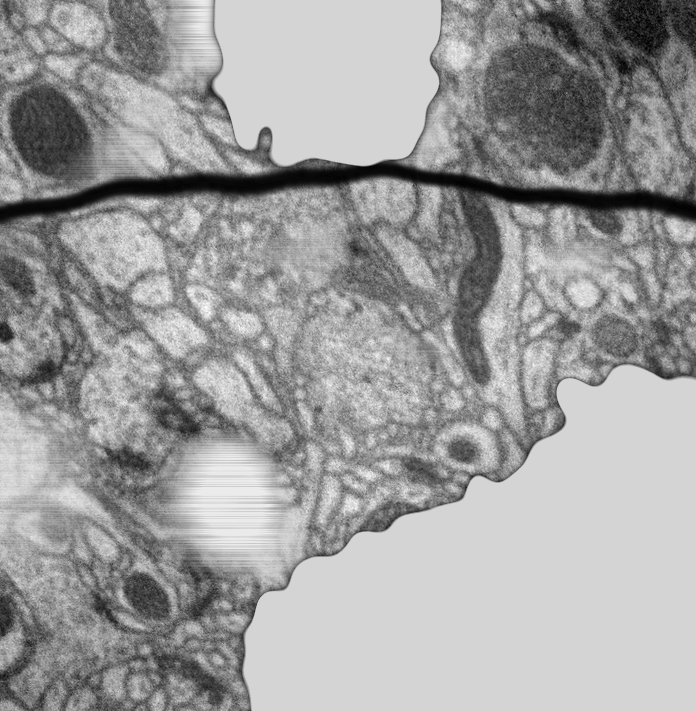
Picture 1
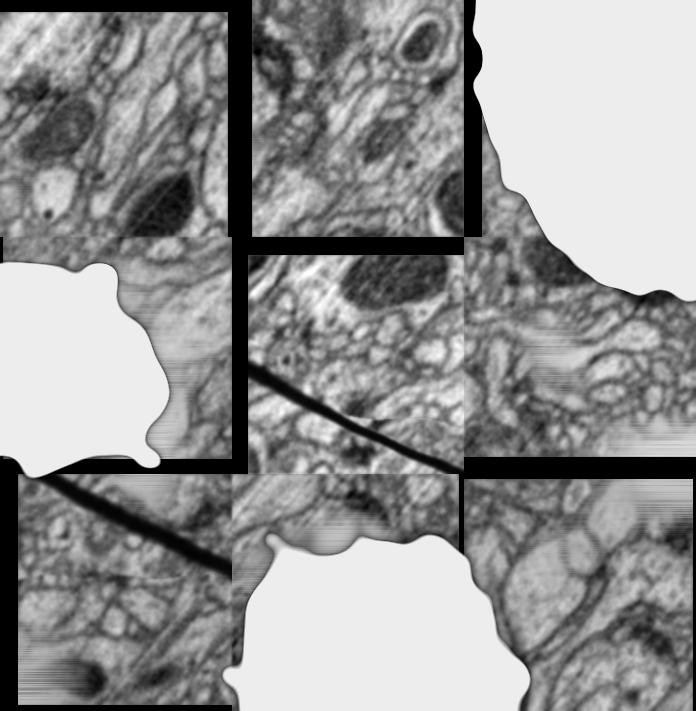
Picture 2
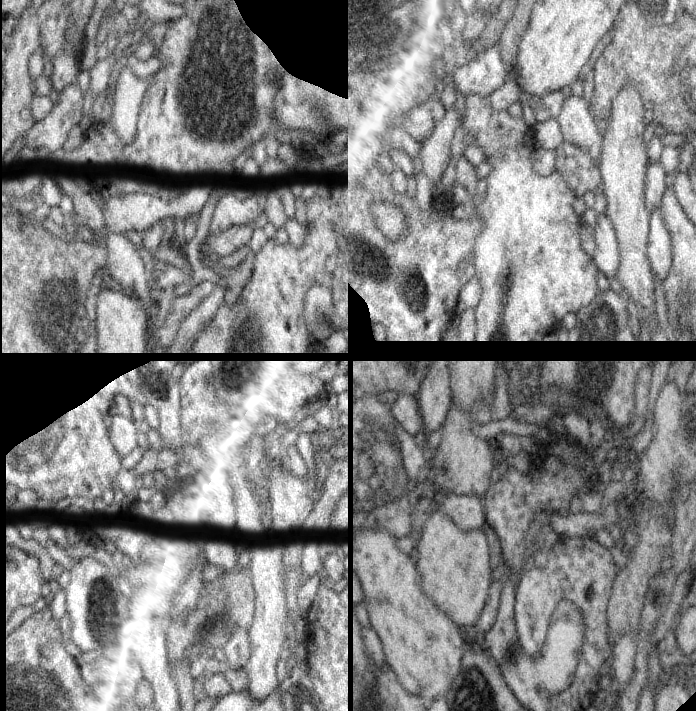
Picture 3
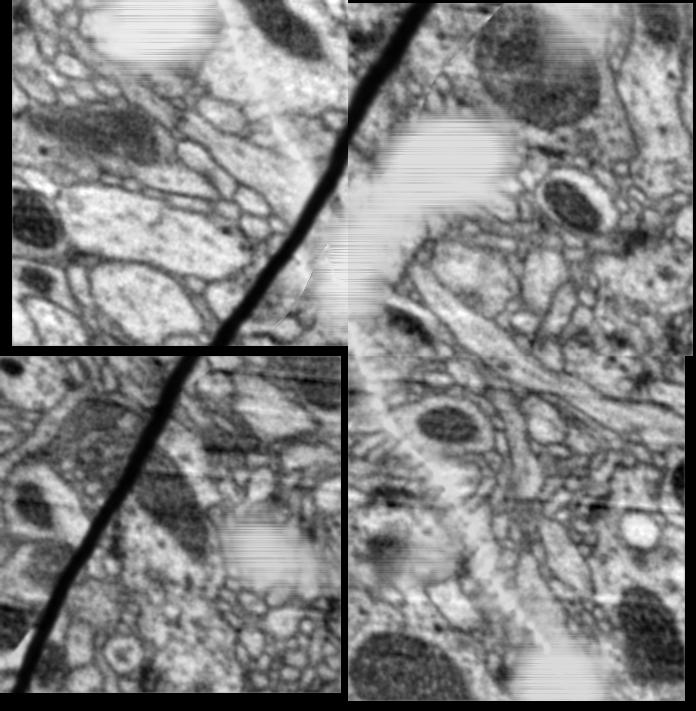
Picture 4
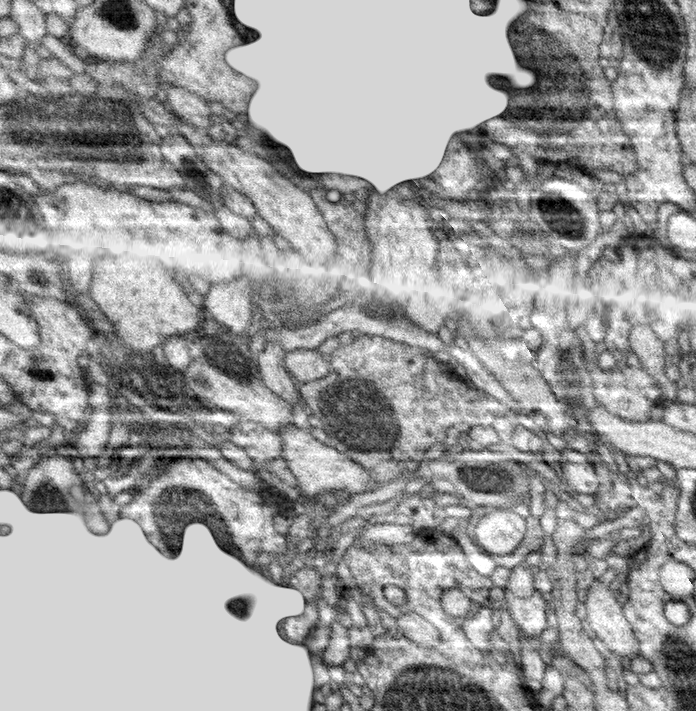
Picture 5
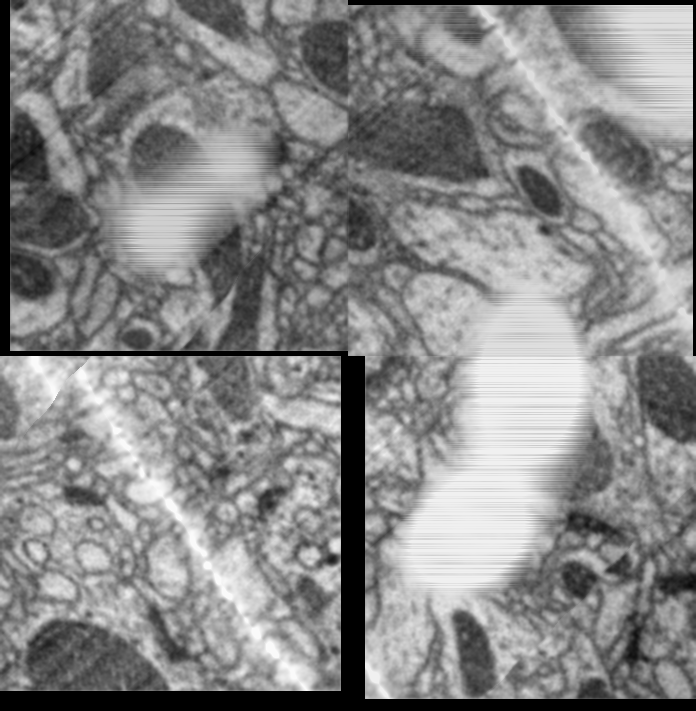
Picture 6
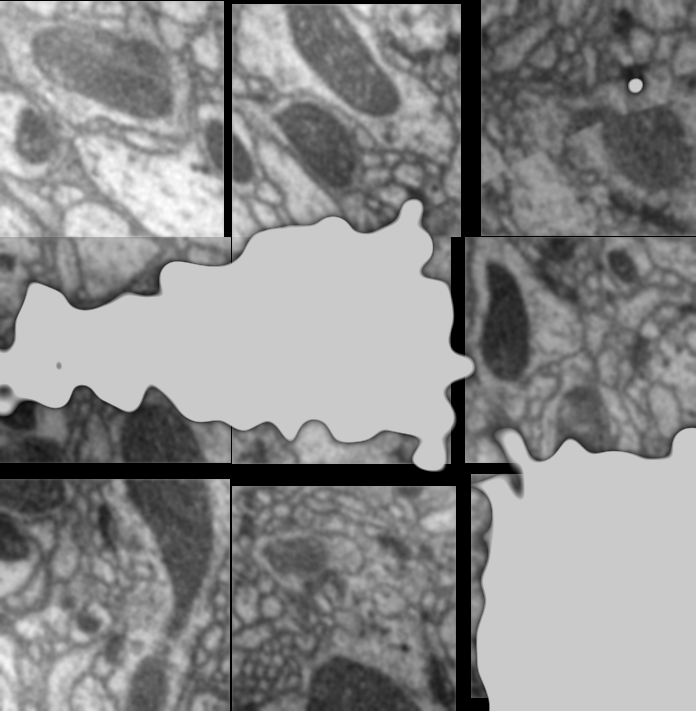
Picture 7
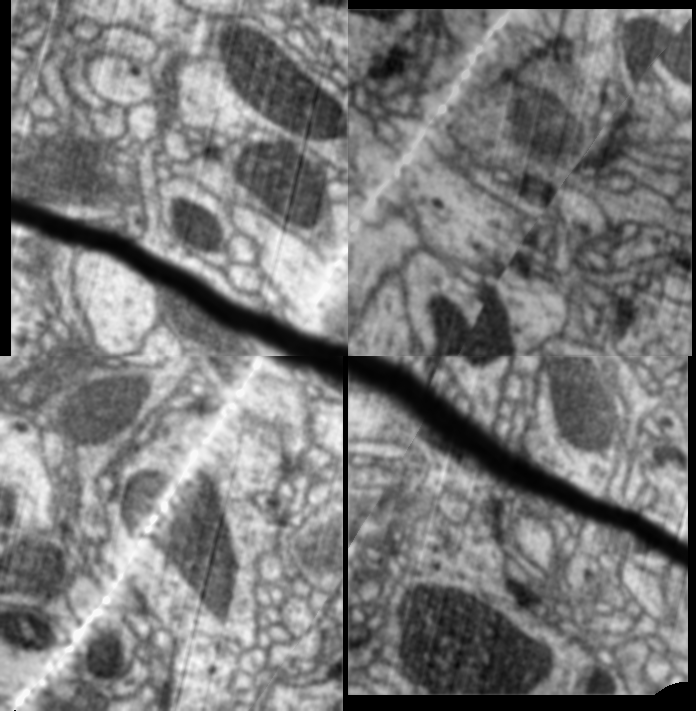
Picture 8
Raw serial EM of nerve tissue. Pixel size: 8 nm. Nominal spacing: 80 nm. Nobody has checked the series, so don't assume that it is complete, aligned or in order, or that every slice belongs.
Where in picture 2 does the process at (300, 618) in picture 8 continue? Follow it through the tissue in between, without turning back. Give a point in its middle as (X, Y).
(614, 364)

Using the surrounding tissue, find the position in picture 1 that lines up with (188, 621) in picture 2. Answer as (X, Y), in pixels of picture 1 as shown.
(527, 392)

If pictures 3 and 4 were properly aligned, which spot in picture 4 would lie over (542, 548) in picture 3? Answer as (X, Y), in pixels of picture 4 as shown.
(76, 365)

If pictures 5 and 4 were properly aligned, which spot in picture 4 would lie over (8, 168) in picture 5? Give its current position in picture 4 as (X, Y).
(24, 170)

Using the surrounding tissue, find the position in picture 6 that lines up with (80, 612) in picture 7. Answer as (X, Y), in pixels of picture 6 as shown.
(128, 330)

